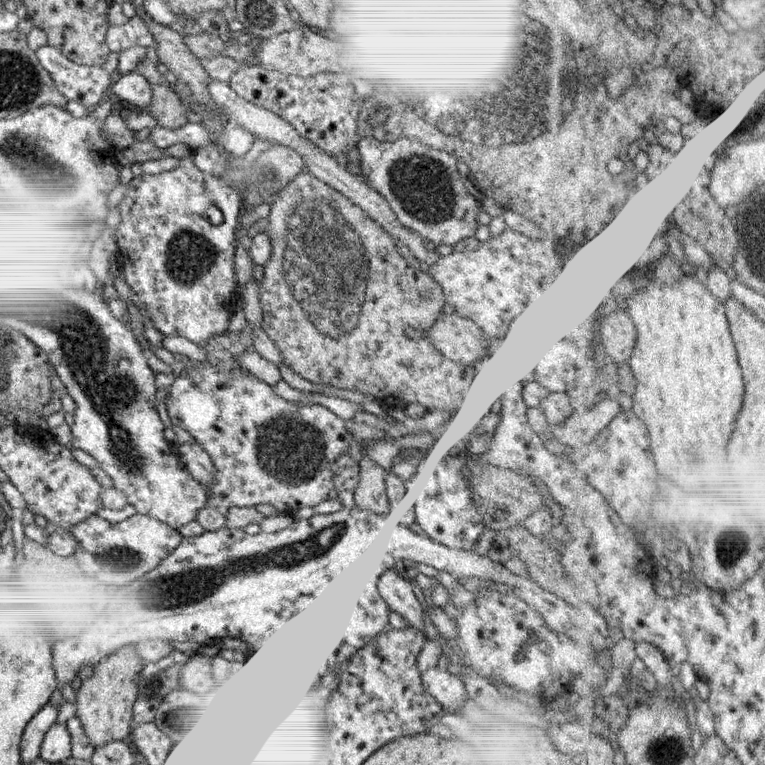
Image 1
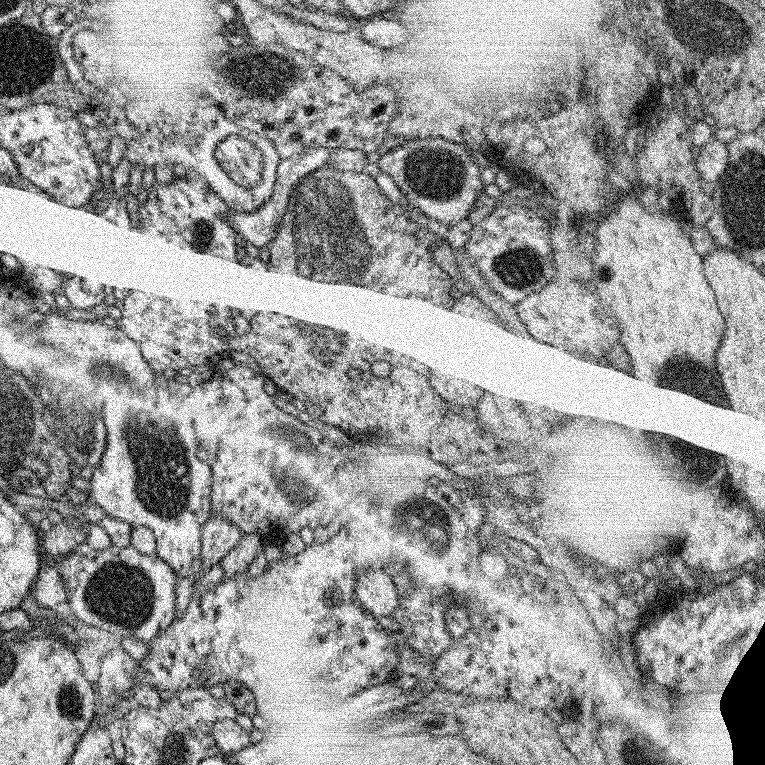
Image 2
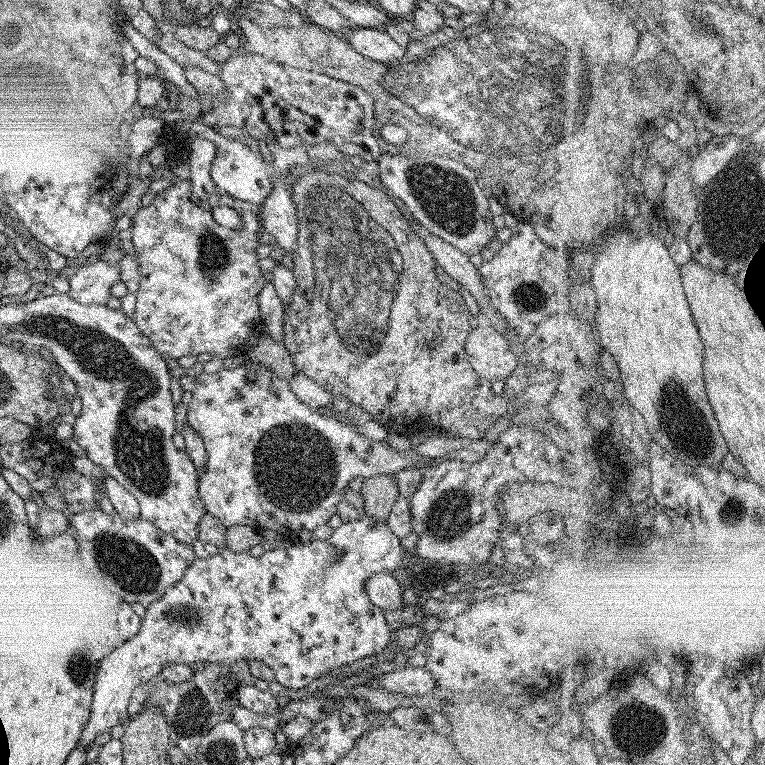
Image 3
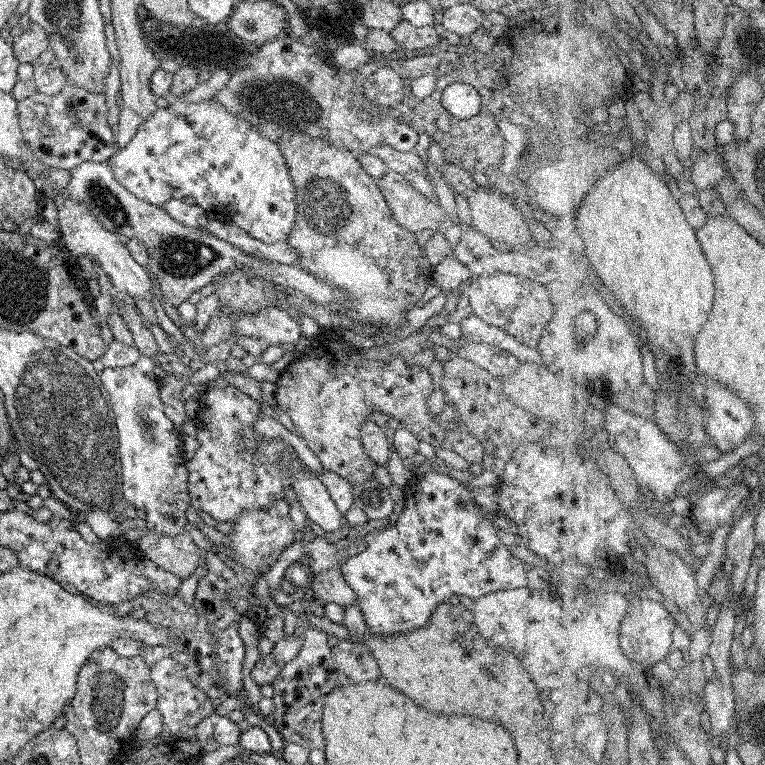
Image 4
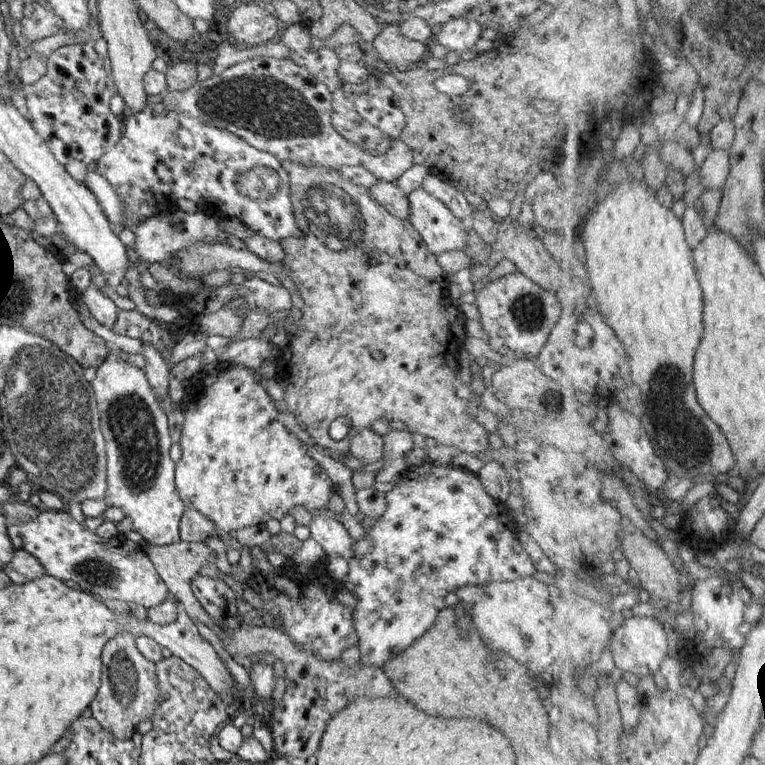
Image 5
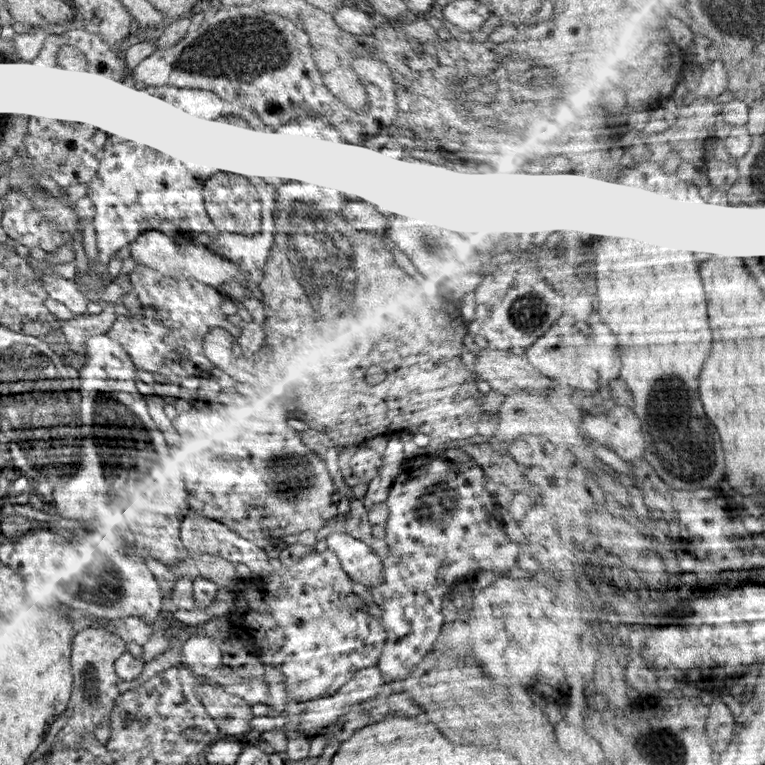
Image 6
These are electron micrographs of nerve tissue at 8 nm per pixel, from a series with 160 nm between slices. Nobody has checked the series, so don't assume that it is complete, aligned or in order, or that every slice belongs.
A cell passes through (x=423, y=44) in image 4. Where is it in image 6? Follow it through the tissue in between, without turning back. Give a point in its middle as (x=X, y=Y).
(x=388, y=3)

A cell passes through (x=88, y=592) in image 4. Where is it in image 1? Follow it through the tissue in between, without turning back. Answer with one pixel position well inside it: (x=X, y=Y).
(x=120, y=553)

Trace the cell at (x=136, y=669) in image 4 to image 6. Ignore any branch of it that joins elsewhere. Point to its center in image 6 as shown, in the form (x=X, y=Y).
(x=95, y=689)

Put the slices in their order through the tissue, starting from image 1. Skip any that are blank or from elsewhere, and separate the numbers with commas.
1, 3, 2, 6, 5, 4

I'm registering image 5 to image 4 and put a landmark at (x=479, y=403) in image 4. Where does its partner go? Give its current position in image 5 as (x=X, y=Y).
(x=482, y=403)

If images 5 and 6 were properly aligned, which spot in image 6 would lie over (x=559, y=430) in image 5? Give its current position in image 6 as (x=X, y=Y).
(x=552, y=422)

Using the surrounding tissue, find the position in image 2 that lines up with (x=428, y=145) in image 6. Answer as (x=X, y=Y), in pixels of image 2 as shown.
(x=431, y=129)

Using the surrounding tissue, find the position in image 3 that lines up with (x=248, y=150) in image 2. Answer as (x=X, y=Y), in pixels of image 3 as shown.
(x=244, y=149)

